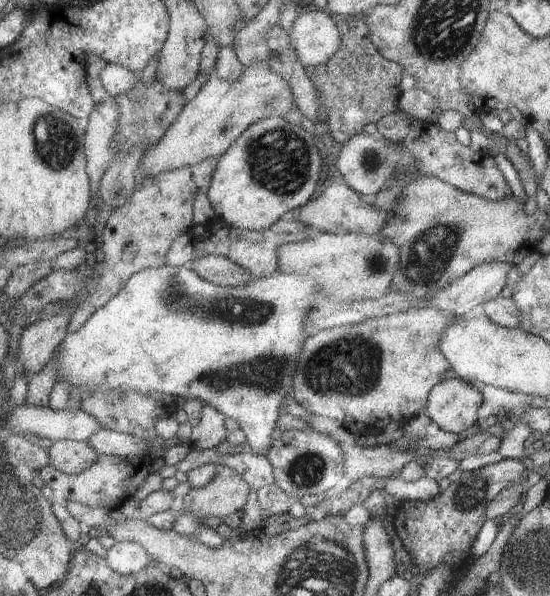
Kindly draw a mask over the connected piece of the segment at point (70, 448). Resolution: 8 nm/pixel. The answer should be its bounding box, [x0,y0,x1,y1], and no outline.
[48,440,101,475]

